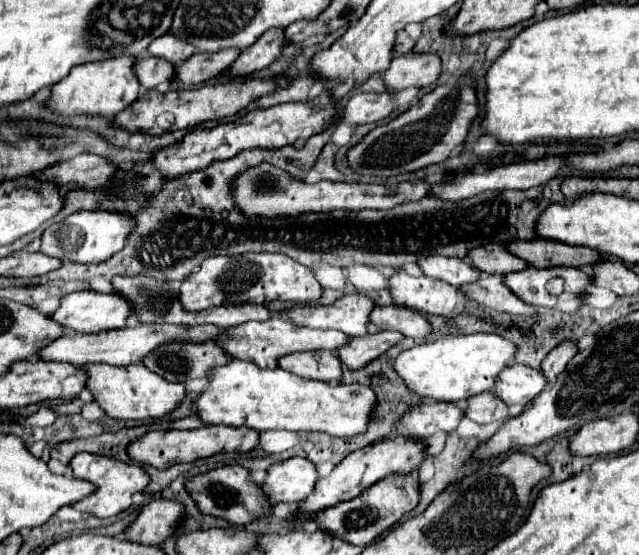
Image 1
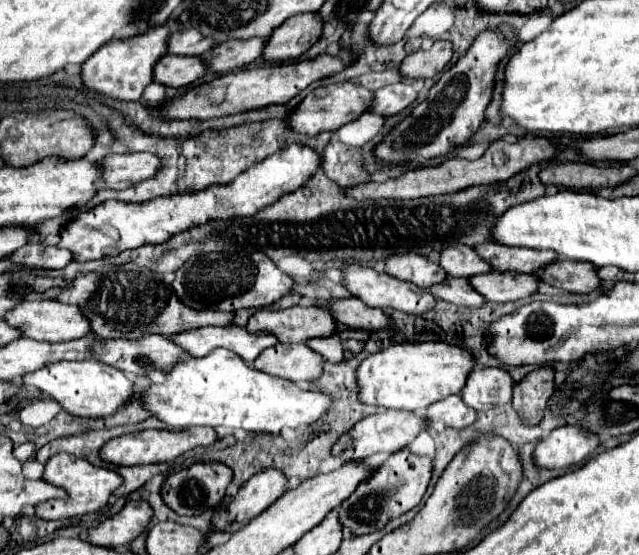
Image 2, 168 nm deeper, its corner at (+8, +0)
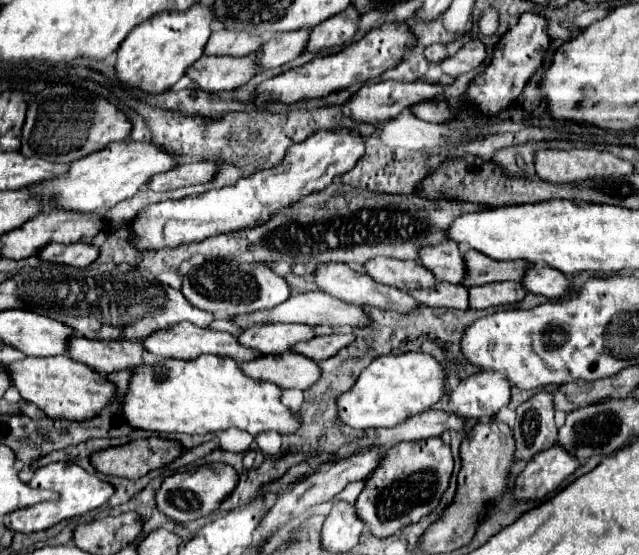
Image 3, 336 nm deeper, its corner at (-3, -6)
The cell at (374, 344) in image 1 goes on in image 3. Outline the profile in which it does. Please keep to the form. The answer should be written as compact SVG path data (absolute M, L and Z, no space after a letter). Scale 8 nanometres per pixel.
M330 334L330 336L314 336L302 344L294 344L292 350L310 358L310 360L326 360L334 356L344 346L344 334Z

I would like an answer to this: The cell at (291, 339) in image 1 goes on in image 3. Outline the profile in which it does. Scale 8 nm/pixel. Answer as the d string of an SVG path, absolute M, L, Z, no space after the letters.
M188 322L172 324L172 328L158 330L152 336L144 336L142 344L144 344L146 352L166 356L166 358L182 358L182 360L194 360L200 354L216 354L216 356L230 356L236 362L244 362L244 360L254 360L254 358L260 356L258 352L240 346L232 334L214 332L210 328L200 328L200 326L194 326L194 324L188 324Z

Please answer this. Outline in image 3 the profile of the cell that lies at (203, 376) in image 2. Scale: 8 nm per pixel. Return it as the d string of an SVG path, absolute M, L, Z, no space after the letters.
M214 354L196 360L166 358L132 370L120 416L128 426L156 434L208 434L234 426L256 436L264 430L288 434L300 426L298 416L280 402L276 384L252 380L240 372L236 360Z

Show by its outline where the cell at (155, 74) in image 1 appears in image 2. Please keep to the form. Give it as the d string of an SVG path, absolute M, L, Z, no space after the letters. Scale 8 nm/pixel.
M165 54L157 60L153 68L153 80L163 86L189 86L197 82L201 76L205 76L205 60L199 56L173 56Z

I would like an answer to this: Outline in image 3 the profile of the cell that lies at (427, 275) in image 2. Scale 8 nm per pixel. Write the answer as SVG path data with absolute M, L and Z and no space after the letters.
M372 258L368 264L364 264L364 272L386 286L392 284L406 284L408 288L402 290L414 290L414 288L432 288L436 284L436 278L432 272L428 272L424 266L420 266L414 260L394 260L394 258Z

